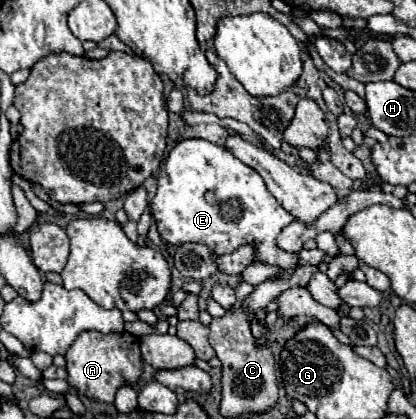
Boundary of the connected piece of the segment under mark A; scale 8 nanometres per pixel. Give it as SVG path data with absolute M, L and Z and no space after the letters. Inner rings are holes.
M96 330L82 332L76 342L66 352L66 370L70 386L94 400L114 402L116 390L124 384L134 384L140 378L140 342L130 332L122 334L102 334Z

